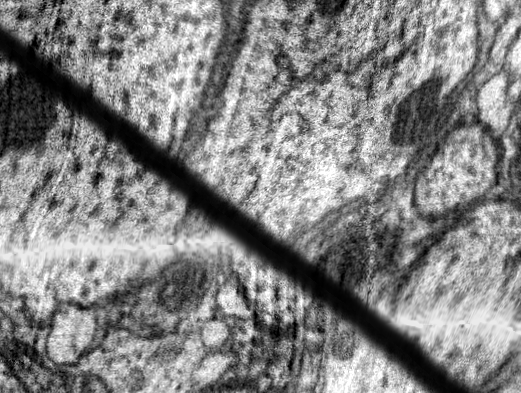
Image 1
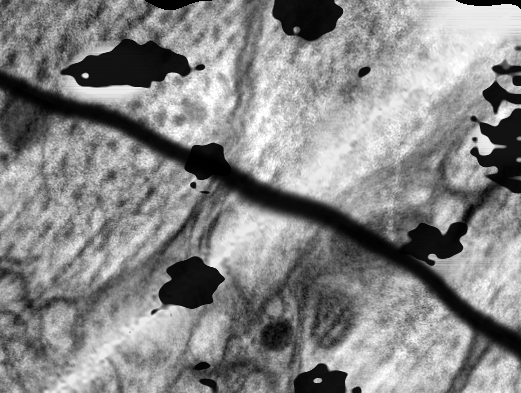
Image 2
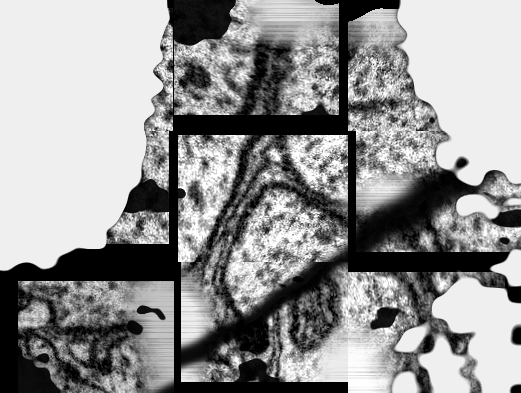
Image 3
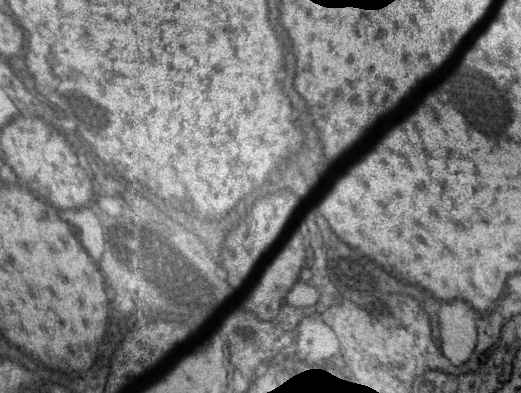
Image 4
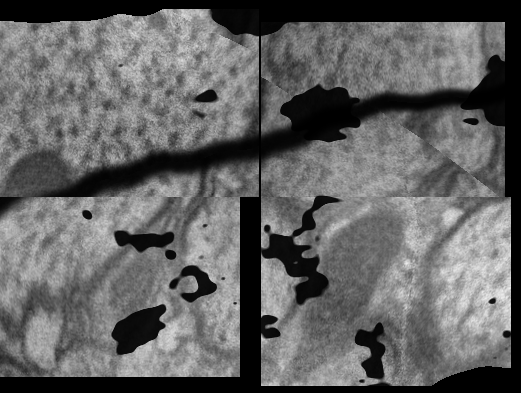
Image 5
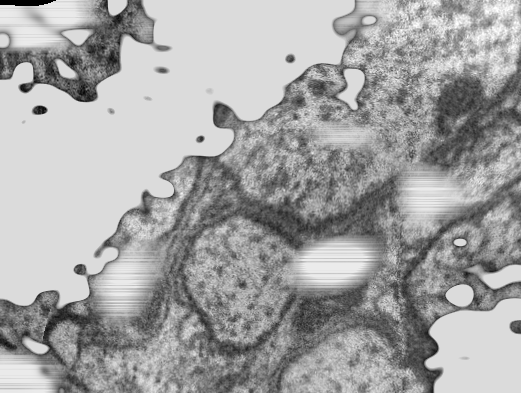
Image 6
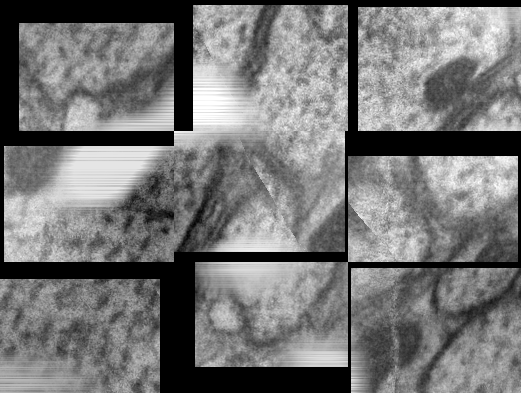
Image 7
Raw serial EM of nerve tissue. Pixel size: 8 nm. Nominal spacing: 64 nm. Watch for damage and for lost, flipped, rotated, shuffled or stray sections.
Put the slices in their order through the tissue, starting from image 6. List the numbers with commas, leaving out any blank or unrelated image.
6, 5, 1, 7, 4, 2, 3

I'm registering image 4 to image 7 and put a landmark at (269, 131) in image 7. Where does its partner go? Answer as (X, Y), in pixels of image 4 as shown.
(250, 182)

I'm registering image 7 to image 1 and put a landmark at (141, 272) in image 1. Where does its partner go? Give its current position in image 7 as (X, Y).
(143, 68)

